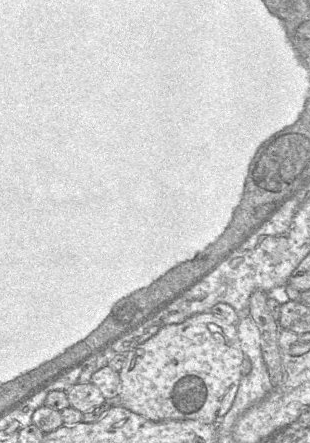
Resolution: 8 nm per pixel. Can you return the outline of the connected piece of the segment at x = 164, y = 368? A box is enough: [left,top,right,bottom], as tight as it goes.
[118,311,245,424]

